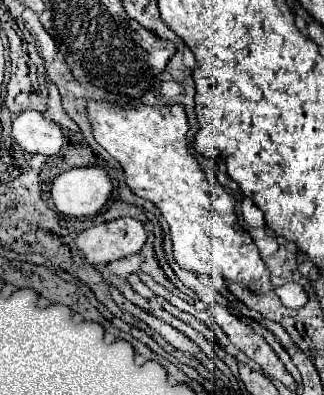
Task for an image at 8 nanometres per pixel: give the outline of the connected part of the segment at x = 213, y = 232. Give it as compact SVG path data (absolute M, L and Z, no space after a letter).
M86 99L86 113L88 113L92 135L94 135L96 143L102 145L122 165L126 185L132 189L132 193L146 201L152 201L162 211L162 217L170 225L170 233L174 239L172 251L174 251L174 259L178 261L180 267L184 267L196 275L220 273L222 277L244 283L246 287L260 291L260 293L272 291L272 285L268 279L268 269L262 263L252 237L248 235L248 231L244 231L240 227L240 221L234 213L236 199L230 193L226 193L220 185L208 183L198 161L188 151L188 143L186 143L188 119L186 119L182 105L150 107L144 103L138 103L138 105L122 107L122 105L110 103L110 101Z

